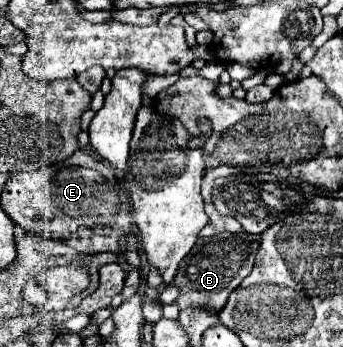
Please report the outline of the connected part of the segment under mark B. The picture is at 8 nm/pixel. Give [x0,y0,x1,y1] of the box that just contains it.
[175,233,259,309]

